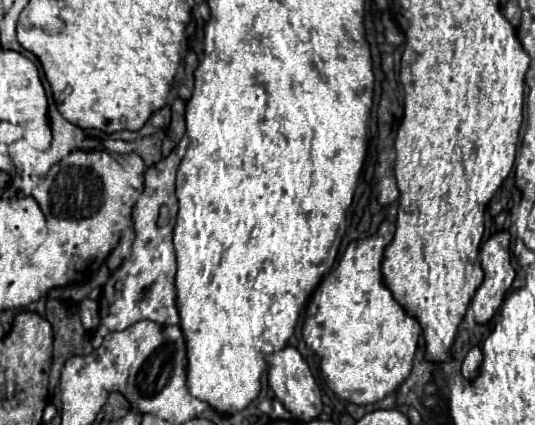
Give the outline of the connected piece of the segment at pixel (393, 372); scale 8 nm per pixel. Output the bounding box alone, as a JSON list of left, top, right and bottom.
[301,234,421,404]

